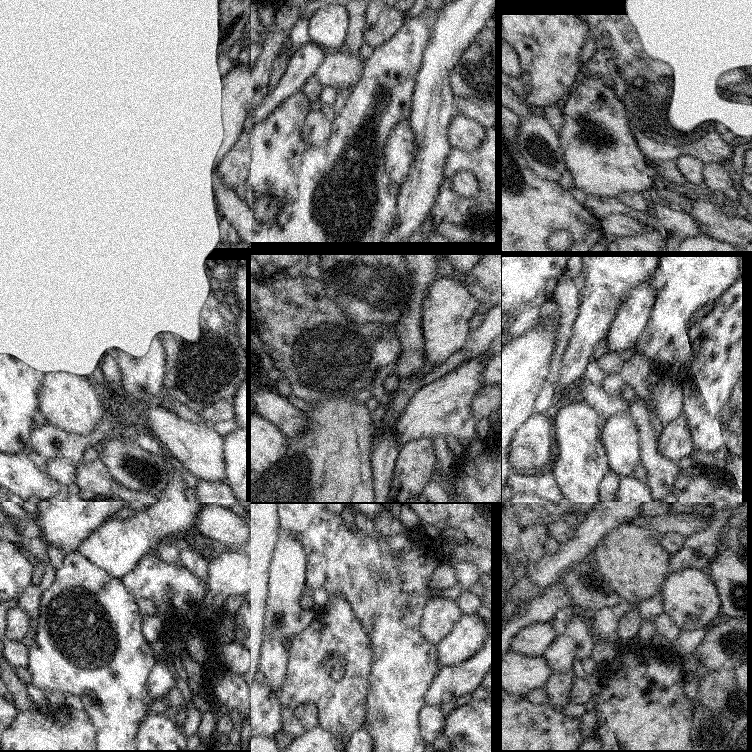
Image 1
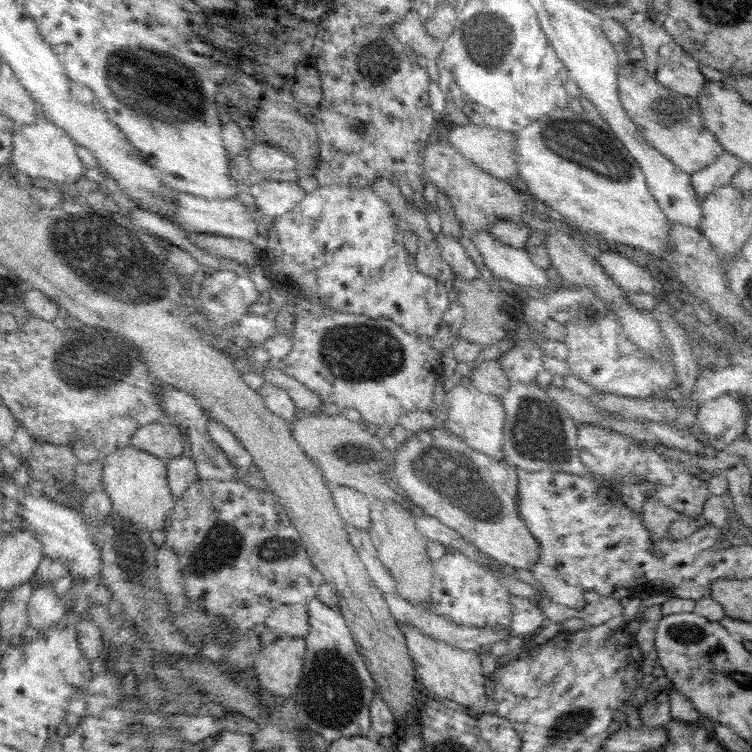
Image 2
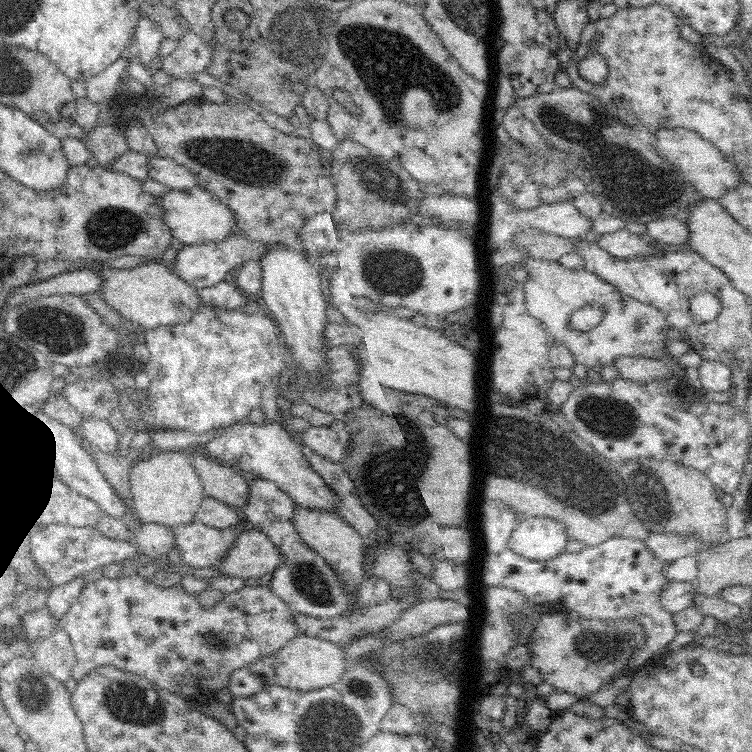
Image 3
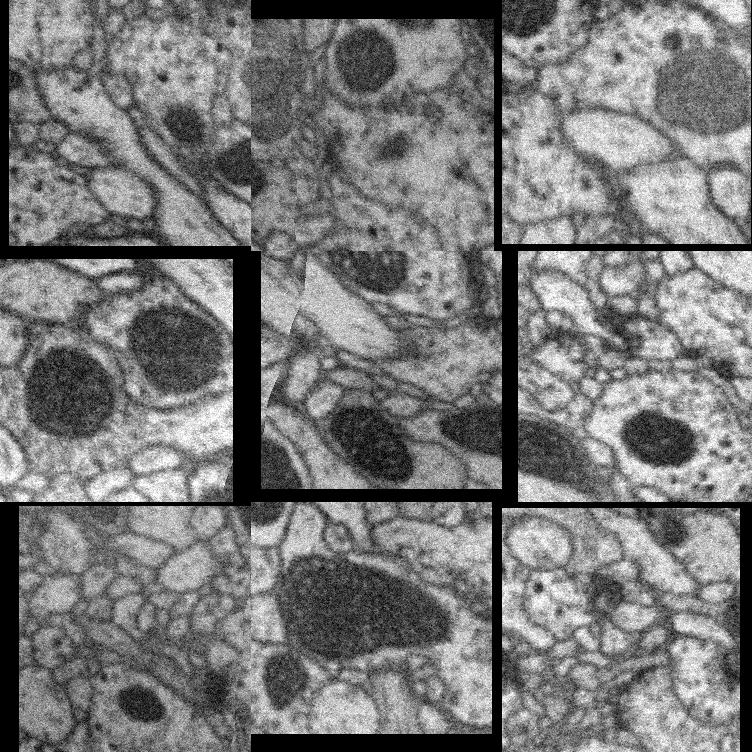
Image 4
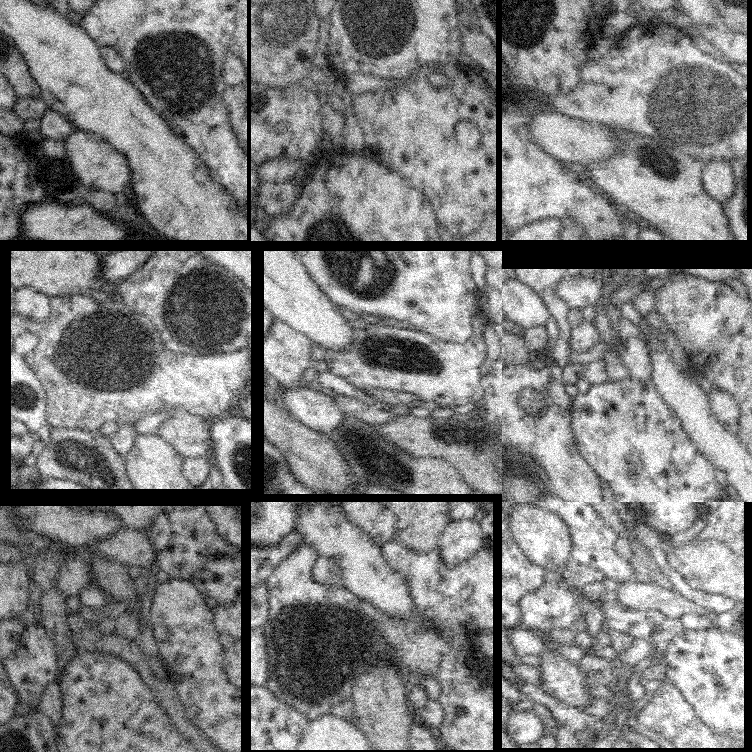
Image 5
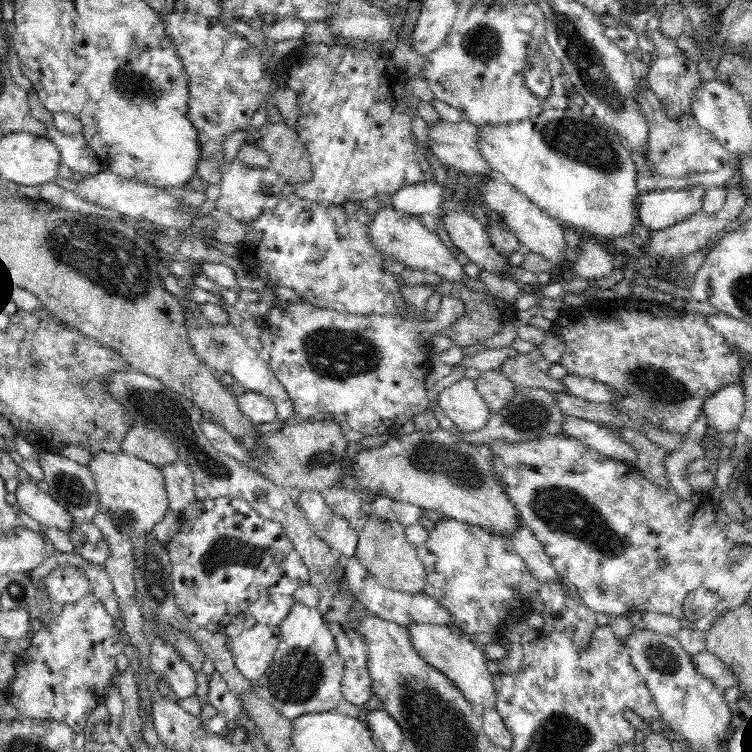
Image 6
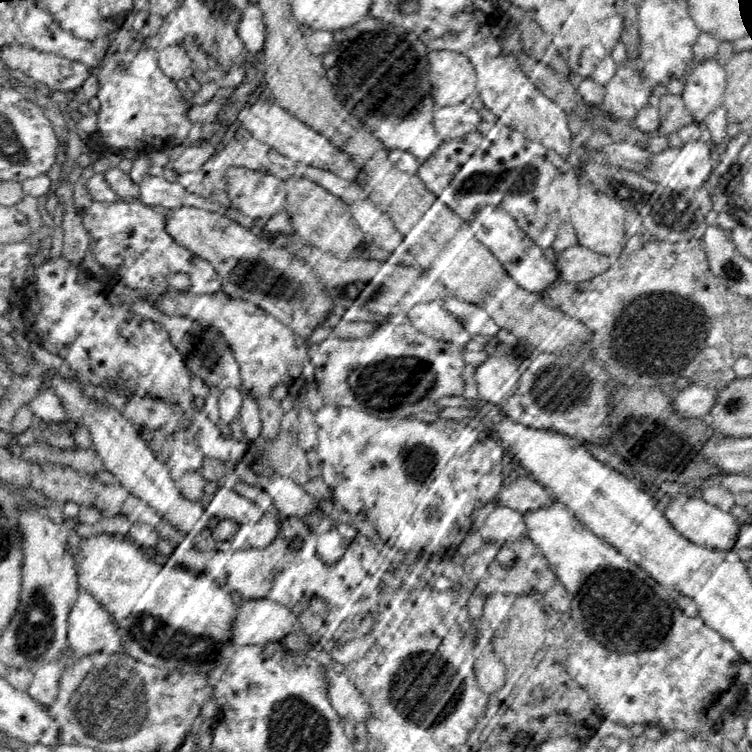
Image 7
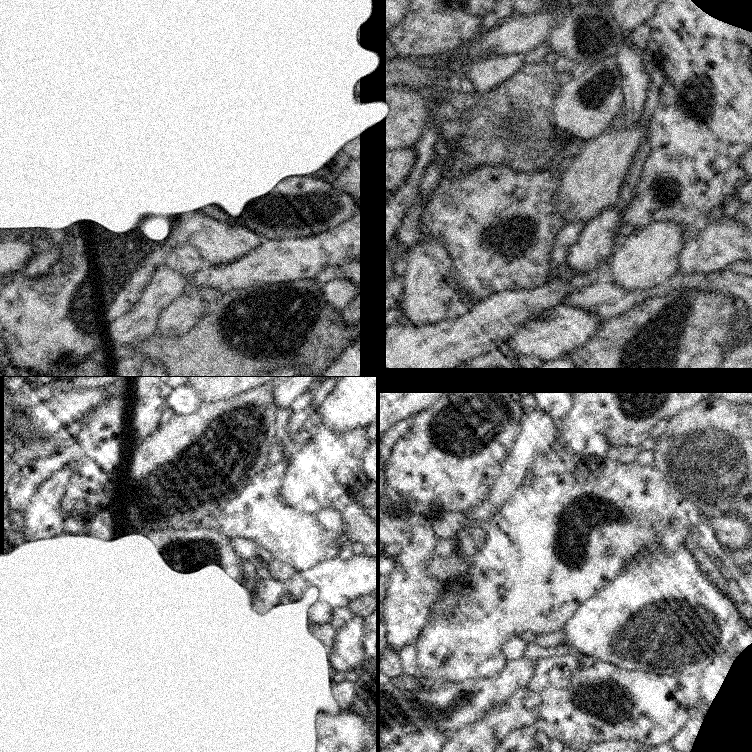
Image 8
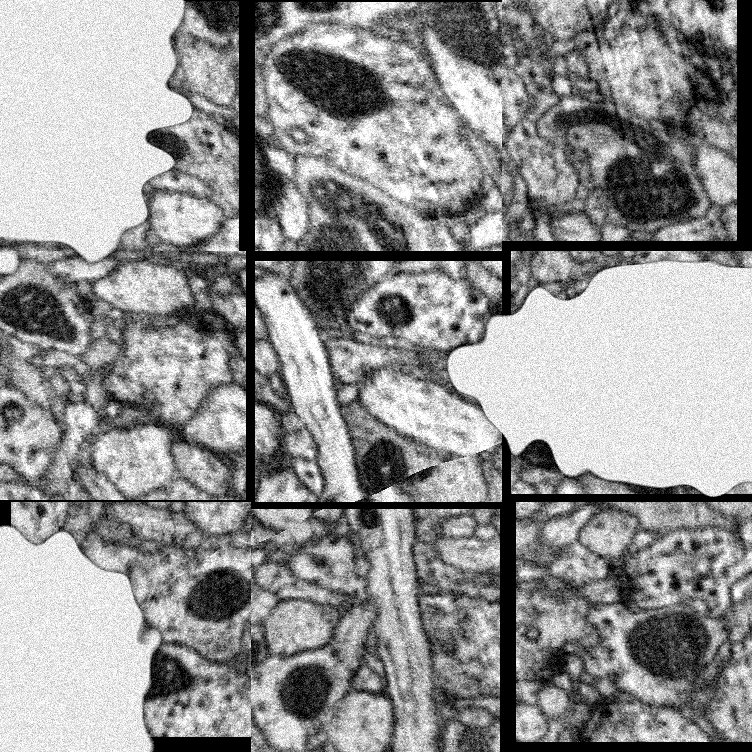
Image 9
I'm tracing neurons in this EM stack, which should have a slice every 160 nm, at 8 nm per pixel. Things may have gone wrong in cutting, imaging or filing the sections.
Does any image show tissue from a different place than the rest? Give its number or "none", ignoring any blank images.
1

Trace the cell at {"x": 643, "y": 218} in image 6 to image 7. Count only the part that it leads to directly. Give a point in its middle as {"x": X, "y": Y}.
{"x": 43, "y": 687}

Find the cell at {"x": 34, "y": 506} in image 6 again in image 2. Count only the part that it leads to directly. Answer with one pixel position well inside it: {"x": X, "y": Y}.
{"x": 63, "y": 533}

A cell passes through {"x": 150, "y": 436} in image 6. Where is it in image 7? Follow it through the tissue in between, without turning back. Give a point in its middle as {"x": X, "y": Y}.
{"x": 573, "y": 263}

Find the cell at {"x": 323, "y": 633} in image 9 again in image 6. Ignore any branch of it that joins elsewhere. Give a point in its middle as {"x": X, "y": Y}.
{"x": 254, "y": 650}

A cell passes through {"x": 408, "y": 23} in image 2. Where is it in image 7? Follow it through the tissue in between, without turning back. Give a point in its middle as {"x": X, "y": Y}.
{"x": 346, "y": 700}

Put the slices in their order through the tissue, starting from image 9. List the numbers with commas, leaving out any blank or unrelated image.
9, 3, 8, 4, 5, 7, 2, 6

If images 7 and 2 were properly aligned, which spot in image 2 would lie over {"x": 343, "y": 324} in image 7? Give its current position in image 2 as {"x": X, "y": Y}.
{"x": 408, "y": 424}

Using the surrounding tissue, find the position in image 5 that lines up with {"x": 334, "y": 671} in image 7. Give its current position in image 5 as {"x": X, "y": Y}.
{"x": 457, "y": 55}

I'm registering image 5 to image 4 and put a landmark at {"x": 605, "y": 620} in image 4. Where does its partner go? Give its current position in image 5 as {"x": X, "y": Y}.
{"x": 620, "y": 623}

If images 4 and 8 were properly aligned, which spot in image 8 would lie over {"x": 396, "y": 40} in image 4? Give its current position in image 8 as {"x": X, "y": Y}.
{"x": 652, "y": 590}

